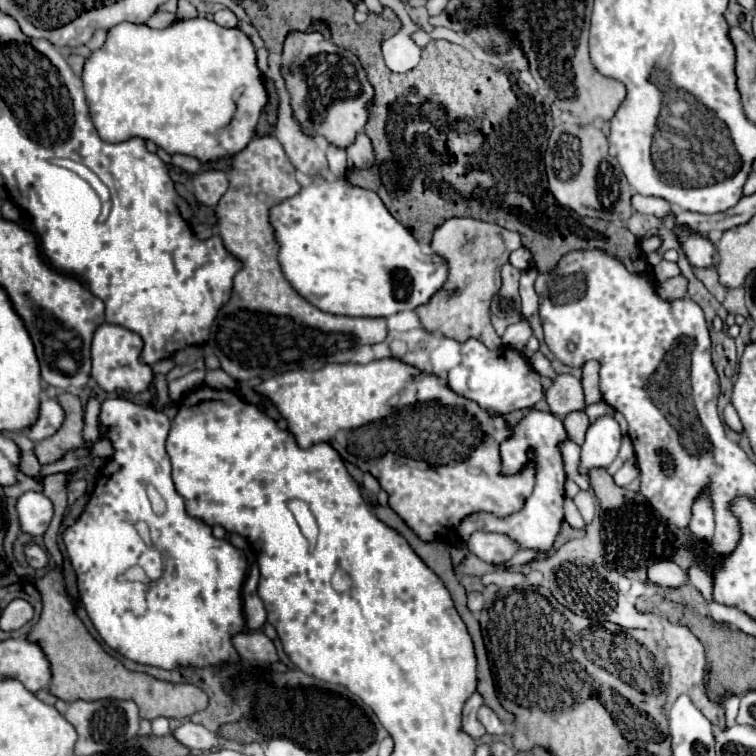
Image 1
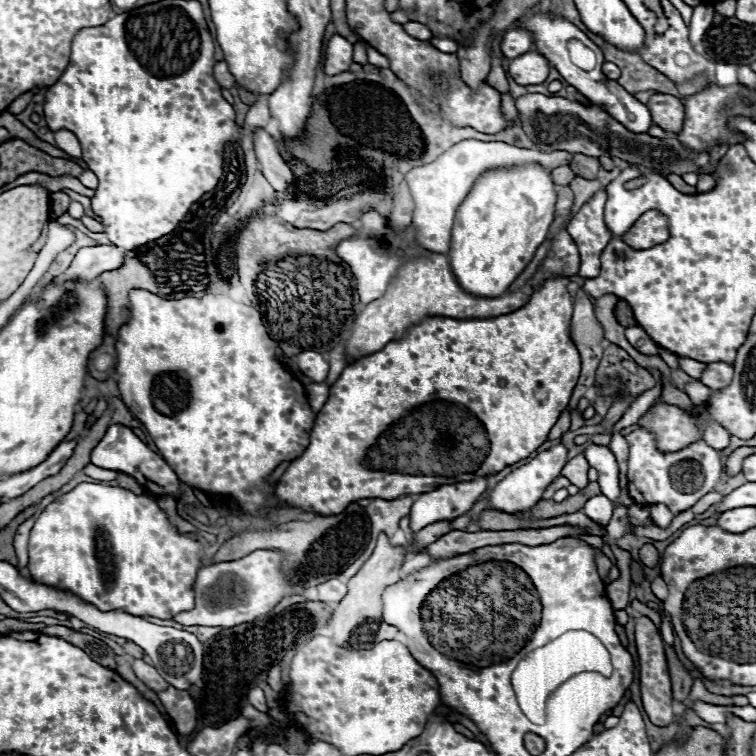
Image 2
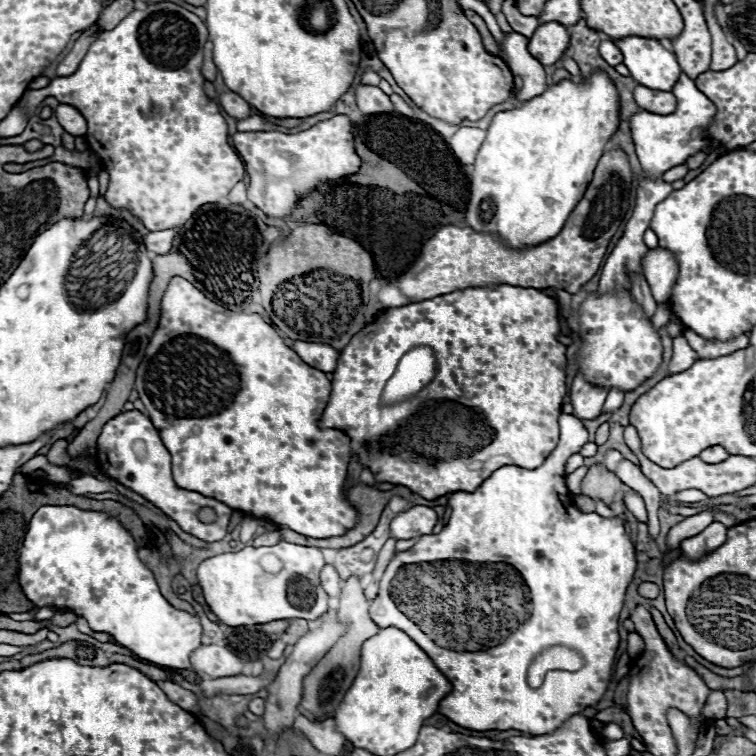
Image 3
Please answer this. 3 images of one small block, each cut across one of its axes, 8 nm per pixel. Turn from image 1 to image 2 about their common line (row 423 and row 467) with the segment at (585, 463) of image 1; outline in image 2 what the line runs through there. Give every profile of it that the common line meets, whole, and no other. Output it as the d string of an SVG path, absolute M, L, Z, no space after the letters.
M592 444L592 446L588 446L584 450L584 456L590 462L590 466L596 468L598 474L600 474L598 484L602 488L602 494L606 498L610 498L612 502L618 502L618 498L620 498L619 470L616 458L609 446L596 446L596 444Z

